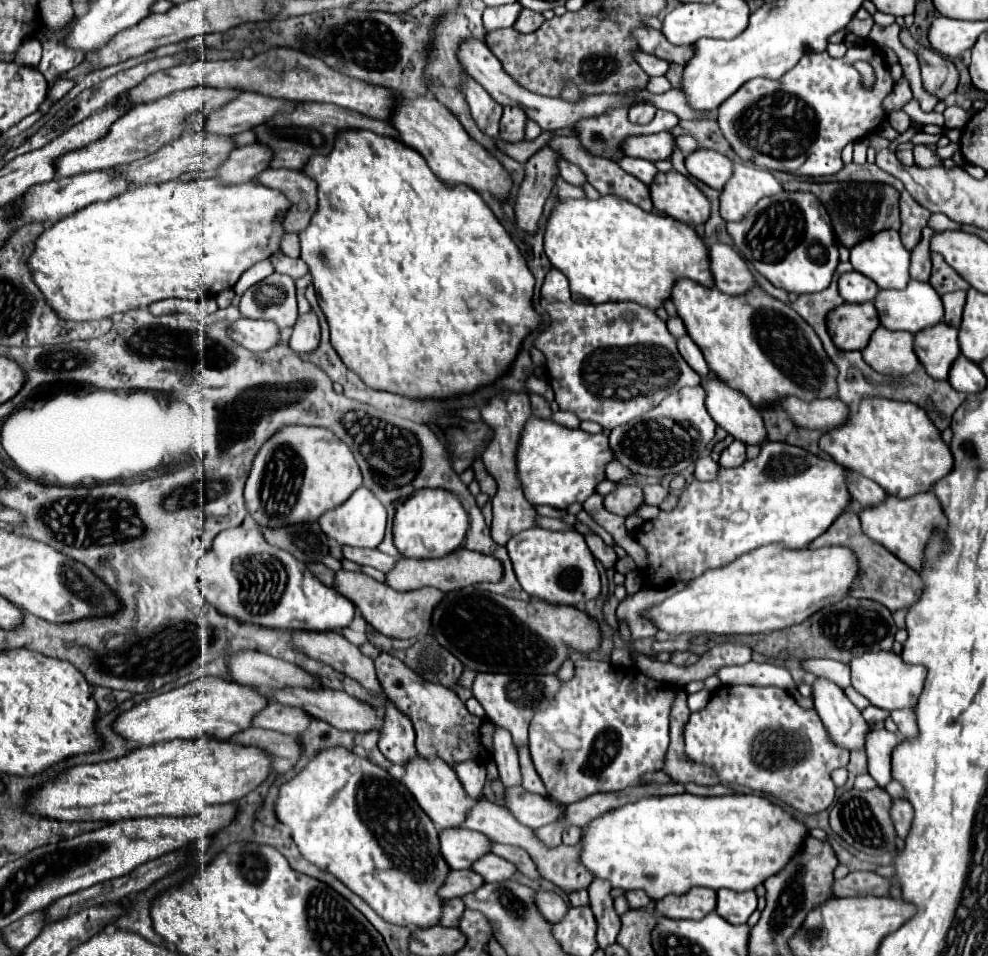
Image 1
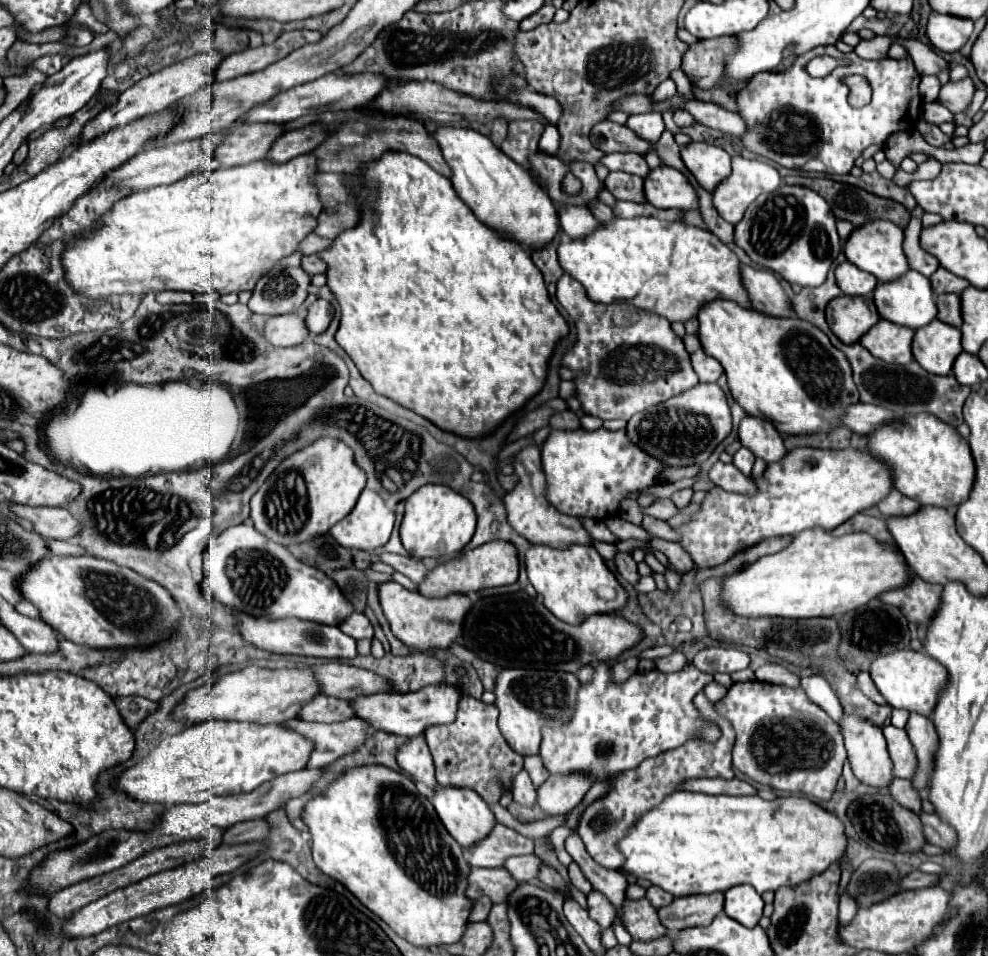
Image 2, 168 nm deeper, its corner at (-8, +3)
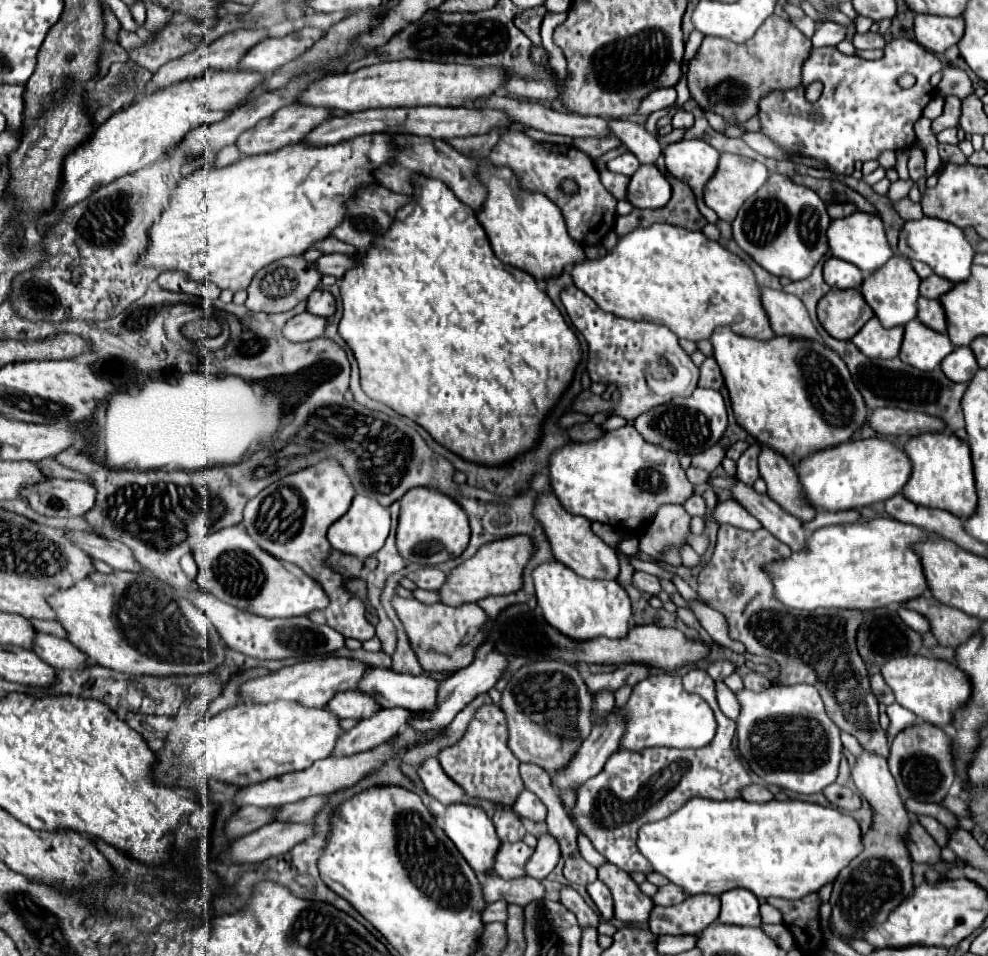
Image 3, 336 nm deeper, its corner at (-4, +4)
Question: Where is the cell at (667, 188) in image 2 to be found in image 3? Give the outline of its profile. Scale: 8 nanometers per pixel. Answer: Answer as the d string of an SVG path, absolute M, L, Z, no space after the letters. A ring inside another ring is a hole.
M641 165L631 177L627 189L627 201L639 209L659 209L671 199L671 187L667 177L655 165Z

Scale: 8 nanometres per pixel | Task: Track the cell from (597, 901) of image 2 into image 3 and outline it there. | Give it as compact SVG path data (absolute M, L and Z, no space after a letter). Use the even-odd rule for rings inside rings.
M595 881L595 883L591 883L587 887L587 893L591 895L593 903L597 905L597 909L601 913L601 919L603 921L609 921L613 917L613 899L611 899L609 889L601 881Z

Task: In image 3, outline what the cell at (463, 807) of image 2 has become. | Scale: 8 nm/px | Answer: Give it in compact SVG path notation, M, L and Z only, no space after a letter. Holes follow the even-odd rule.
M451 803L447 805L445 813L439 817L439 827L445 831L447 837L455 843L455 847L461 851L461 855L467 859L467 863L475 869L475 873L485 873L493 867L493 857L499 849L499 837L495 833L495 827L487 813L479 809L479 805L469 805L469 803Z

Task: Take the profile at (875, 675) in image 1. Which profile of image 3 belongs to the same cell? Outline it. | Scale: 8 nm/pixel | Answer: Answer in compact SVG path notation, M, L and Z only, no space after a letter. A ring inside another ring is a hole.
M925 655L893 657L881 667L881 675L885 683L891 687L891 691L895 693L895 701L899 705L913 711L917 719L937 727L945 727L951 723L953 711L965 705L971 691L969 679L965 679L965 673L961 673L957 665Z

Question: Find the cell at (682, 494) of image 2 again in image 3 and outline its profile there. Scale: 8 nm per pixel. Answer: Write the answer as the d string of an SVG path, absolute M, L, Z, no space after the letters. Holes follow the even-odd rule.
M693 493L693 495L683 503L683 507L685 507L685 511L687 511L691 517L693 517L693 515L703 517L703 513L707 511L707 509L705 509L705 501L703 501L703 497L697 495L697 493Z

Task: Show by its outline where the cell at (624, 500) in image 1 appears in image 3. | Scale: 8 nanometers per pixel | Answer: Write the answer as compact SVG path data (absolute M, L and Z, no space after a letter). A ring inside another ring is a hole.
M663 505L663 509L657 511L655 519L641 537L639 551L653 557L655 561L681 565L679 545L685 543L689 521L691 517L681 505Z

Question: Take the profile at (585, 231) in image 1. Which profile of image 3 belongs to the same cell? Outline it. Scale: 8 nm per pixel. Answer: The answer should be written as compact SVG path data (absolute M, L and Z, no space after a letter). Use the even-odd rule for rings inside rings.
M665 223L637 227L619 237L607 255L575 263L571 277L603 311L625 319L661 323L681 339L709 339L719 325L727 325L745 337L773 337L749 265L701 231Z

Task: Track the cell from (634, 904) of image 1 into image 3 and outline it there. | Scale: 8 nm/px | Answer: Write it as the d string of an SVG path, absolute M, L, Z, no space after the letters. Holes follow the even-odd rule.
M671 883L659 887L657 893L653 895L655 905L677 905L677 903L681 903L683 899L685 899L685 893L683 893L677 885L671 885Z

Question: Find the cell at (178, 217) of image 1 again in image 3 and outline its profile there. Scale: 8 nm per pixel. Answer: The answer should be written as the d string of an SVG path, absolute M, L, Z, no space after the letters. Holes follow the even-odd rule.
M375 133L355 137L353 141L341 141L341 145L325 145L321 149L307 147L305 143L287 145L273 153L241 157L237 163L221 169L197 169L177 183L163 213L149 227L147 247L139 263L161 271L183 271L191 281L211 281L219 289L237 293L249 287L253 275L265 265L289 255L301 255L313 243L329 237L331 229L337 227L345 215L343 203L357 187L375 183L371 177L373 167L383 165L389 157L393 157L389 137L385 133Z

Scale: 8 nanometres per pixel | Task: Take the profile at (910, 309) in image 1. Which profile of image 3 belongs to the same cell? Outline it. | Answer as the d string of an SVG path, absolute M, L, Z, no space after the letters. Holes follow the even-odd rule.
M895 255L885 263L885 267L869 273L861 285L861 293L865 301L871 305L875 315L879 317L881 325L885 327L897 327L907 325L917 317L917 299L919 299L919 283L921 279L913 271L909 259Z

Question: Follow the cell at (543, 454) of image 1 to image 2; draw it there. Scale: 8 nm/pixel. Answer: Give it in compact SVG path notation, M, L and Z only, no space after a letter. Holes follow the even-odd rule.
M551 430L541 450L543 472L547 476L547 500L563 514L581 518L615 518L621 500L639 494L659 482L665 464L627 438L625 430Z

